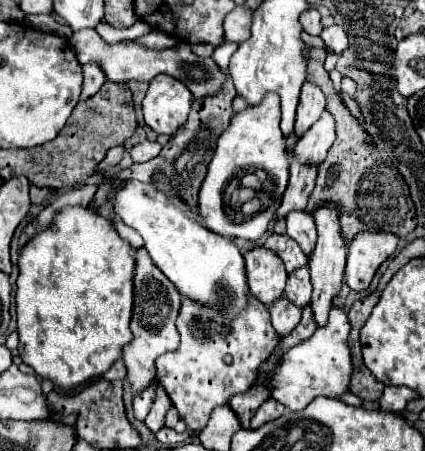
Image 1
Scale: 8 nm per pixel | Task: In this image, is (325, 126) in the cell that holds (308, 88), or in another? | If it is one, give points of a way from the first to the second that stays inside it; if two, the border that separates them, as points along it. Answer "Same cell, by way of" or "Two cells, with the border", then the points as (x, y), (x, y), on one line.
Two cells, with the border (298, 139), (301, 139), (311, 129), (311, 126), (313, 126), (313, 124), (315, 124), (315, 122), (319, 120), (321, 114), (326, 109)

